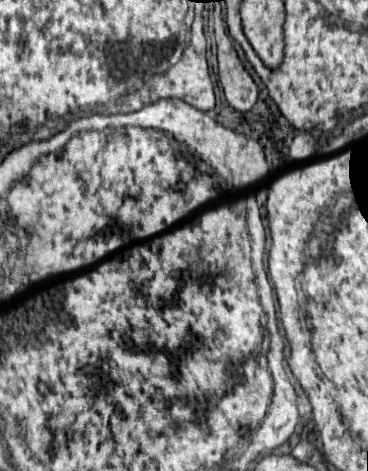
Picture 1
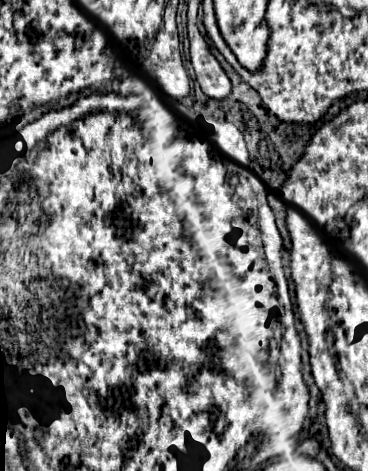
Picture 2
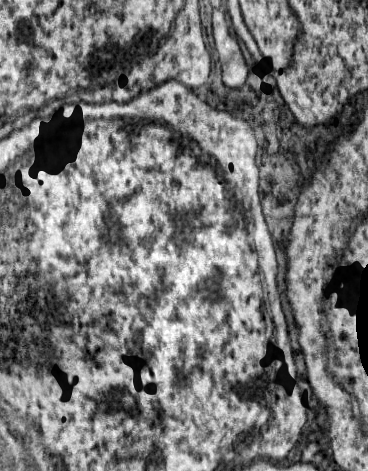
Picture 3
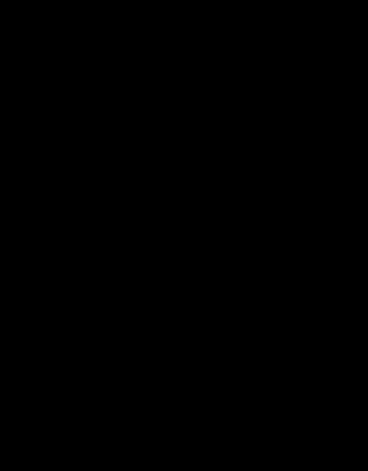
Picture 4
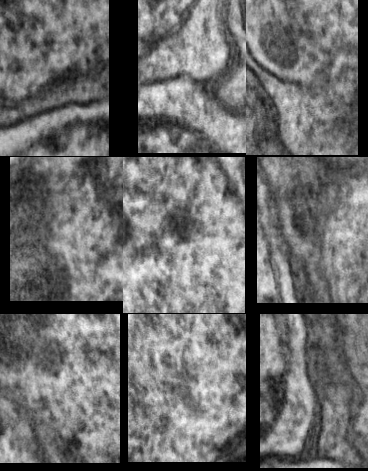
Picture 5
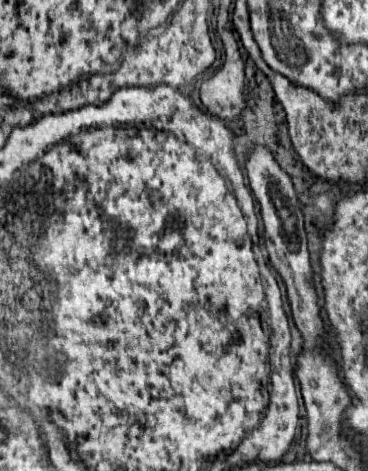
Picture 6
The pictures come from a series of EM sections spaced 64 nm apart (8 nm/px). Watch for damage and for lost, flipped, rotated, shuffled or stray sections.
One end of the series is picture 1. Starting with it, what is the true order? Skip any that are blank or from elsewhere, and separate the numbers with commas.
1, 2, 3, 5, 6

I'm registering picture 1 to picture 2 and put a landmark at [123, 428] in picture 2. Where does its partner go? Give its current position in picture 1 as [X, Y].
[108, 403]

